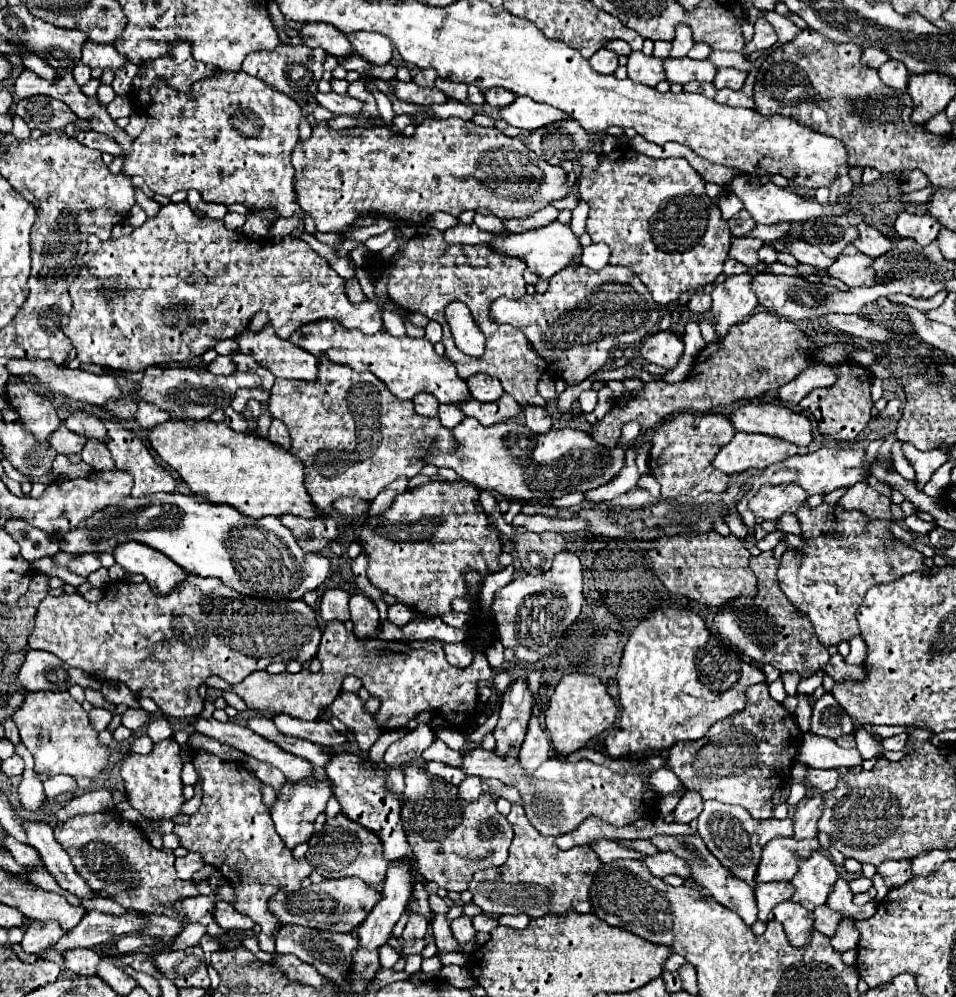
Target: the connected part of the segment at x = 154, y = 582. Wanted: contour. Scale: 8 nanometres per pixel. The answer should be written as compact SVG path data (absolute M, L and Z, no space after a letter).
M120 542L112 550L112 556L126 574L146 576L156 594L168 594L178 582L186 578L186 572L178 570L176 562L142 542Z

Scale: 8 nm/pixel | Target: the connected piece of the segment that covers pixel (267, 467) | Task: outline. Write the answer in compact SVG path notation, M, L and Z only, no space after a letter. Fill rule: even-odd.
M168 420L148 430L148 440L158 456L190 486L192 494L212 504L234 506L238 512L250 518L282 514L302 518L318 516L318 510L304 488L302 462L298 462L298 458L294 458L290 452L278 450L278 446L254 432L240 434L226 424L212 420Z

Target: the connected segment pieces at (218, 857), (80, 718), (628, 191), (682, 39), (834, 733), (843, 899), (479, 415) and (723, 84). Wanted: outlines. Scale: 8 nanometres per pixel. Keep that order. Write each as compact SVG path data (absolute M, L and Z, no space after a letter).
M198 754L194 758L194 768L202 776L202 806L186 824L176 824L174 834L184 848L200 852L206 864L220 868L222 876L234 882L238 894L234 908L240 914L250 916L262 928L264 936L258 936L258 942L264 952L270 952L274 950L272 932L280 928L280 922L266 908L266 902L278 886L284 886L286 892L298 890L300 882L310 876L312 866L308 860L294 860L292 852L282 846L270 810L262 802L262 782L240 762L220 760L212 754Z
M30 692L12 718L20 730L24 746L34 756L38 774L98 778L110 772L110 748L100 744L98 732L88 720L88 712L68 692Z
M618 146L618 148L614 148L610 154L602 154L602 156L600 156L600 166L598 166L596 170L588 170L588 168L582 170L578 194L580 194L580 200L586 200L588 206L590 206L590 216L588 216L588 220L586 220L586 232L590 234L592 242L604 242L604 244L608 244L608 246L610 246L610 252L612 252L610 264L630 268L630 270L648 286L648 290L650 290L650 294L654 296L656 302L660 302L660 304L676 302L676 300L678 300L678 294L686 292L688 288L694 288L694 290L696 290L698 286L706 286L706 284L714 282L716 276L722 272L722 264L724 264L726 258L728 258L732 234L730 234L730 228L728 228L726 220L722 220L718 206L714 206L712 200L704 194L704 180L702 180L702 176L700 176L684 158L656 160L656 158L638 154L638 152L632 150L630 146Z
M686 24L676 26L676 38L674 38L674 56L686 56L688 50L694 46L692 30Z
M824 694L820 700L816 700L812 710L814 712L812 712L810 730L814 734L836 740L840 736L854 732L848 712L842 710L842 706L836 702L836 698L832 694Z
M838 878L836 884L832 886L832 892L830 892L828 900L826 900L826 906L828 906L830 910L840 912L840 914L850 916L850 918L858 918L858 920L870 918L874 912L864 912L864 908L854 906L854 904L852 904L852 896L854 896L854 894L852 894L848 882L842 880L842 878Z
M504 394L498 402L490 402L490 404L470 398L468 402L460 404L460 410L466 416L474 416L482 426L490 426L490 424L498 424L510 418L516 418L524 408L514 398L510 398L510 394Z
M718 68L716 78L714 78L712 84L716 88L734 88L734 90L740 90L744 80L746 80L746 72L740 72L736 68Z

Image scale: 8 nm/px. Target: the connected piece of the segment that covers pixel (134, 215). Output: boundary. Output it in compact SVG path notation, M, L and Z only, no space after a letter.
M134 204L132 210L130 210L130 214L128 214L128 224L130 224L132 228L138 228L138 226L144 224L144 220L146 220L144 210L142 210L138 204Z

